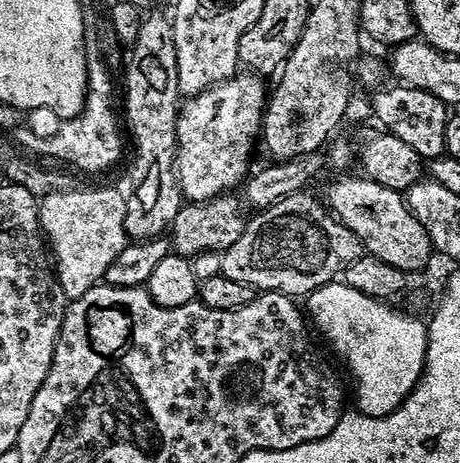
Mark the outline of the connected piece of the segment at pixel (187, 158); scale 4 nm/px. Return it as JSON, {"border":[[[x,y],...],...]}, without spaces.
{"border":[[[239,72],[226,82],[217,83],[182,103],[175,119],[175,175],[182,197],[191,204],[202,204],[218,198],[230,186],[246,179],[251,149],[260,137],[265,111],[265,94],[258,77]]]}

